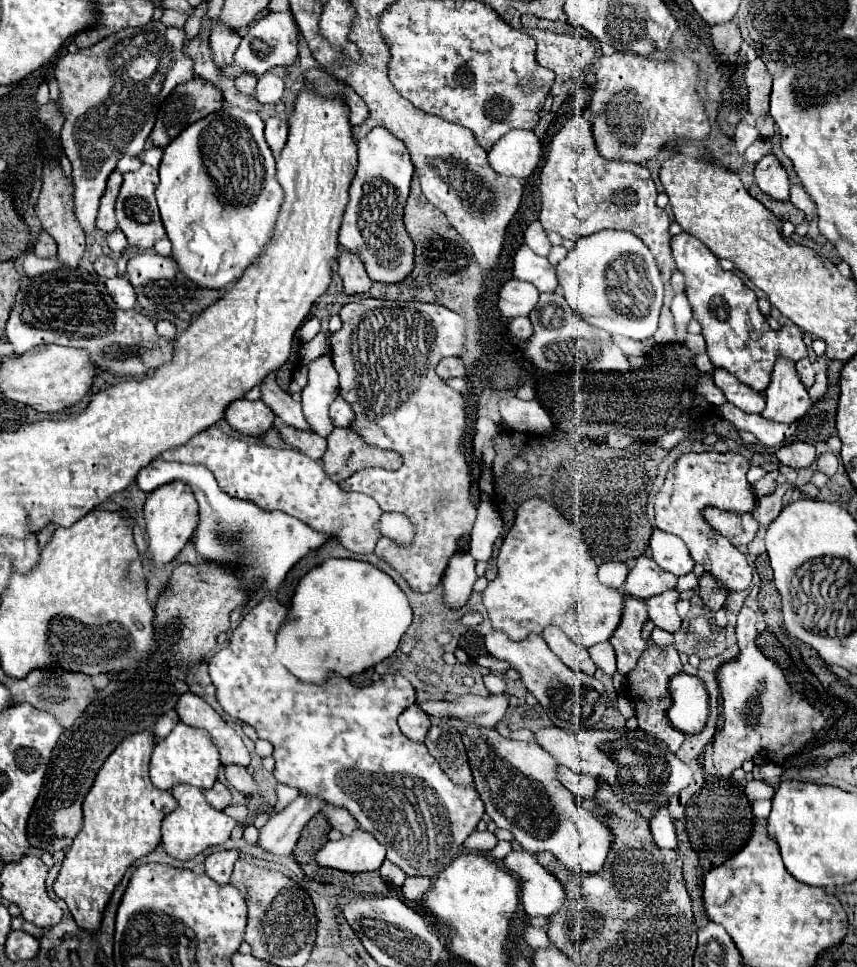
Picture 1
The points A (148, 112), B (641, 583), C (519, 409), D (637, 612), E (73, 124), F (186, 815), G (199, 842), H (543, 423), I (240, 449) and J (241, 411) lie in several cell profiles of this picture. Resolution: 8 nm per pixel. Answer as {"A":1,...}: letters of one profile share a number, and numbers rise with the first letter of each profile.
{"A":1,"B":2,"C":3,"D":4,"E":1,"F":5,"G":5,"H":3,"I":6,"J":7}

